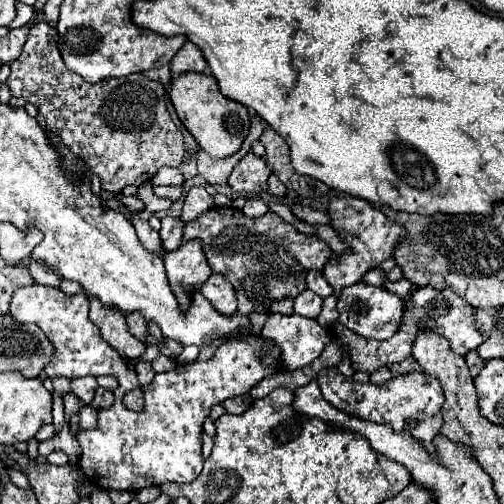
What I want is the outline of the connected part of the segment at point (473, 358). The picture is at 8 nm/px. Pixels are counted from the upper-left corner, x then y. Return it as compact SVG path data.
M477 350L469 352L469 354L465 356L465 360L467 360L467 366L469 366L469 370L471 370L471 376L473 376L473 378L477 378L477 376L479 376L479 372L481 372L481 368L483 368L483 360L479 358Z

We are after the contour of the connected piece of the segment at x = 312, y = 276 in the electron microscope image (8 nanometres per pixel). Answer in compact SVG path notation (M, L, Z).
M309 270L307 272L307 288L313 290L315 294L319 294L321 298L327 298L329 294L333 294L333 288L325 280L323 272L319 272L319 270Z

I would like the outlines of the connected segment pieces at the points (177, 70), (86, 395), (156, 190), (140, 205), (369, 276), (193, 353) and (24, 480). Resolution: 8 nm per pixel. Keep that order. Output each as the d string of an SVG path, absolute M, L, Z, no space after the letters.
M185 42L183 48L173 56L169 68L173 76L181 76L185 72L205 72L207 62L197 46L193 46L191 42Z
M83 376L83 378L73 378L71 380L71 392L79 398L81 406L91 404L91 400L95 396L95 390L97 390L97 382L95 382L93 376Z
M153 184L153 194L159 198L171 198L171 200L179 200L183 194L183 184L177 186L155 186Z
M118 193L116 195L116 199L122 202L125 206L127 206L131 211L143 210L145 209L145 204L142 200L139 200L138 195L133 196L124 196L122 193Z
M373 269L369 272L367 272L361 279L362 282L373 285L373 286L378 286L379 284L383 284L385 282L385 273L380 270L380 269Z
M195 345L186 346L182 353L178 356L177 363L187 364L189 362L193 362L197 359L199 352L200 349Z
M7 467L7 472L9 472L9 476L11 478L11 481L16 485L23 489L32 489L32 486L30 485L30 482L26 475L24 475L22 472L14 469L13 467Z

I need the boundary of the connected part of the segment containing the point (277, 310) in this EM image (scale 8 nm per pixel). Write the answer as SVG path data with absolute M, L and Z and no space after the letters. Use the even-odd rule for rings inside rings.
M283 298L269 306L269 314L293 314L293 300Z

